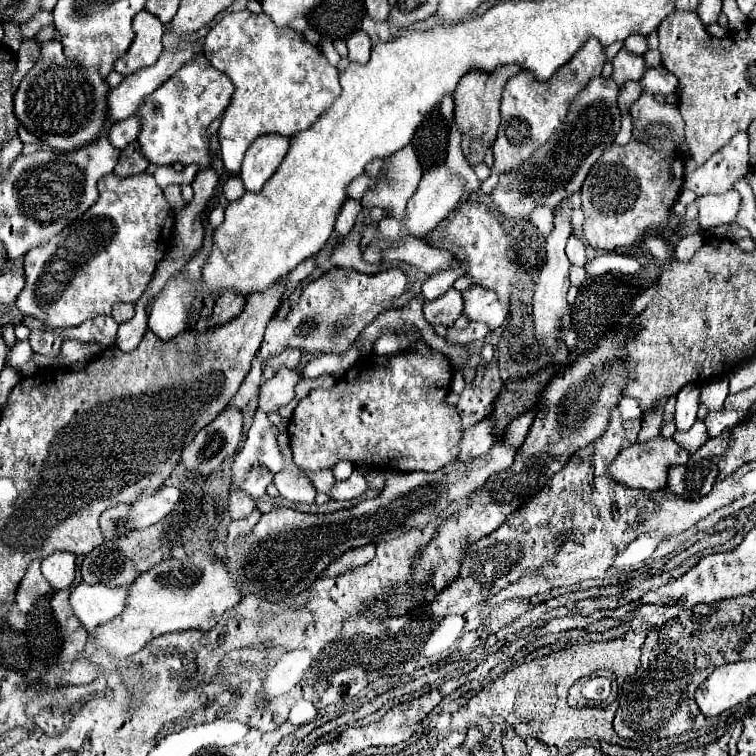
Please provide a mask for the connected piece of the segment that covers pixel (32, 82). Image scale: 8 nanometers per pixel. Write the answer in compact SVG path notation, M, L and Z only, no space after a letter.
M48 41L40 49L40 59L38 63L26 73L24 81L20 83L16 95L14 95L14 113L18 121L34 133L42 143L52 147L54 151L76 151L84 147L86 143L94 141L100 131L106 125L106 113L108 113L108 83L100 77L98 69L86 69L82 65L76 65L72 59L68 59L62 53L62 43L60 41Z

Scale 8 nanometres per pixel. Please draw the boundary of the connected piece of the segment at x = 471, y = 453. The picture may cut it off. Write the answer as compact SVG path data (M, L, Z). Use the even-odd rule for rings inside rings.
M486 417L480 423L476 423L474 427L466 429L462 443L460 443L460 453L456 455L456 459L472 461L474 457L488 453L488 449L494 445L494 441L496 441L494 427L492 427L490 417Z

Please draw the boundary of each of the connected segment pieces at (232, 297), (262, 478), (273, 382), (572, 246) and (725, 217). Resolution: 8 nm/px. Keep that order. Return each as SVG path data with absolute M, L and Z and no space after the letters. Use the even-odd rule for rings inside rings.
M234 291L222 293L216 299L216 305L214 305L214 311L212 311L214 323L216 325L224 325L230 319L238 317L242 313L242 309L244 309L244 303L246 303L246 297L242 297L240 293L234 293Z
M254 467L248 473L248 477L246 477L244 485L242 485L242 491L246 491L254 499L264 497L266 495L266 487L272 483L272 477L274 477L274 473L270 473L266 467Z
M280 369L276 375L260 387L258 409L264 413L274 413L280 407L288 405L294 399L294 387L300 379L300 373L294 369Z
M572 235L568 239L568 245L566 245L566 255L568 255L572 265L584 267L586 265L586 245L584 245L584 241Z
M730 189L724 195L702 195L698 201L698 221L702 229L728 225L736 219L740 209L740 193Z

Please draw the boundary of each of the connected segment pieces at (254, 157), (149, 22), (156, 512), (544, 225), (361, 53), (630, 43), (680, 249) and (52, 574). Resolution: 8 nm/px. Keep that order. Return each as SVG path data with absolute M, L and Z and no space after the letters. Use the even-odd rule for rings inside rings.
M264 135L258 137L242 161L240 179L246 191L258 193L264 183L276 173L284 155L288 151L288 139L282 135Z
M142 11L134 17L132 21L134 27L134 41L130 45L130 51L122 55L114 69L122 75L130 75L142 67L154 65L162 53L162 35L164 35L164 25L160 23L158 17L154 17L148 11Z
M166 485L152 495L142 495L130 511L130 525L132 527L150 527L158 523L162 517L172 513L182 503L182 491L178 487Z
M540 207L540 209L534 209L532 211L532 223L538 227L538 231L546 237L546 233L550 233L550 221L552 221L552 209L546 209L546 207Z
M358 31L358 33L352 33L348 39L346 39L346 45L348 45L348 51L350 51L350 61L356 61L356 63L366 63L370 59L370 49L372 49L372 43L370 43L370 37L364 33L364 31Z
M630 35L624 41L624 49L630 49L630 53L634 53L634 55L644 55L648 45L646 45L646 39L642 35Z
M694 233L694 235L686 235L678 241L676 245L676 259L680 261L690 261L692 255L696 253L696 249L704 243L704 237L700 233Z
M54 553L42 561L42 575L46 581L58 591L66 589L74 583L74 573L76 573L76 555L74 553Z

